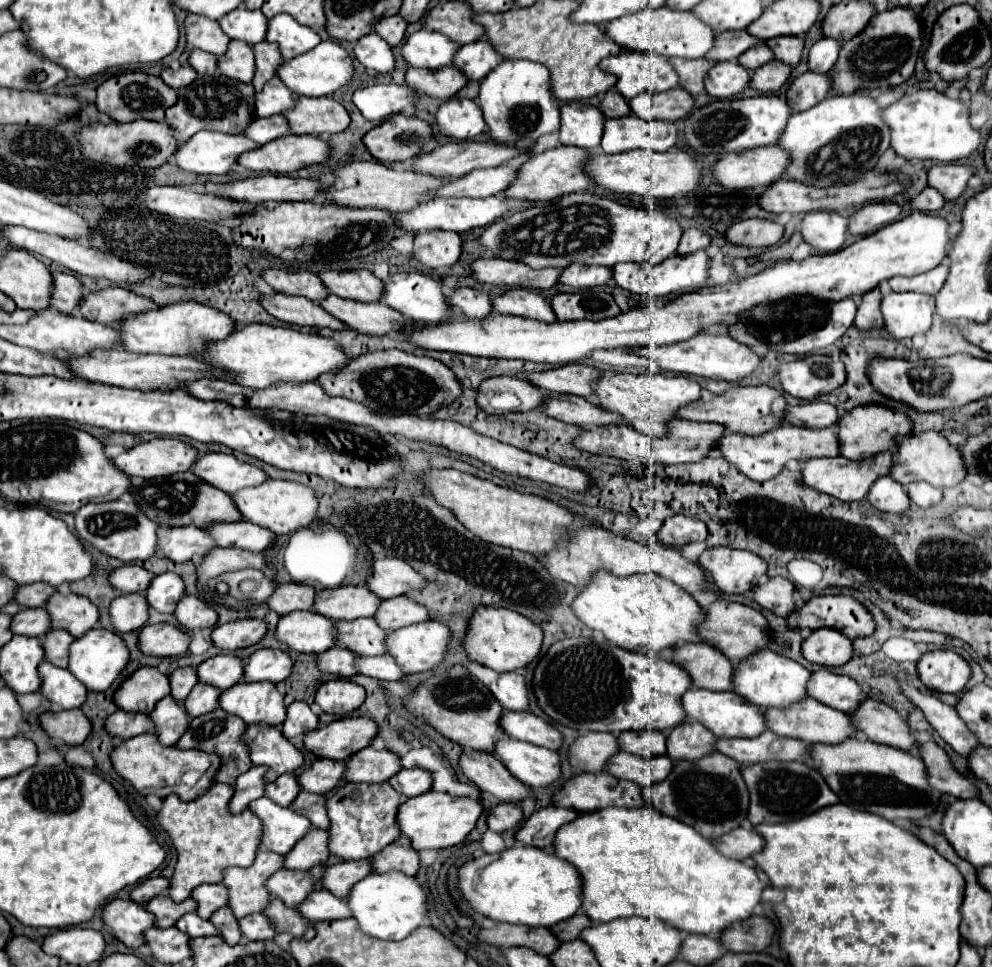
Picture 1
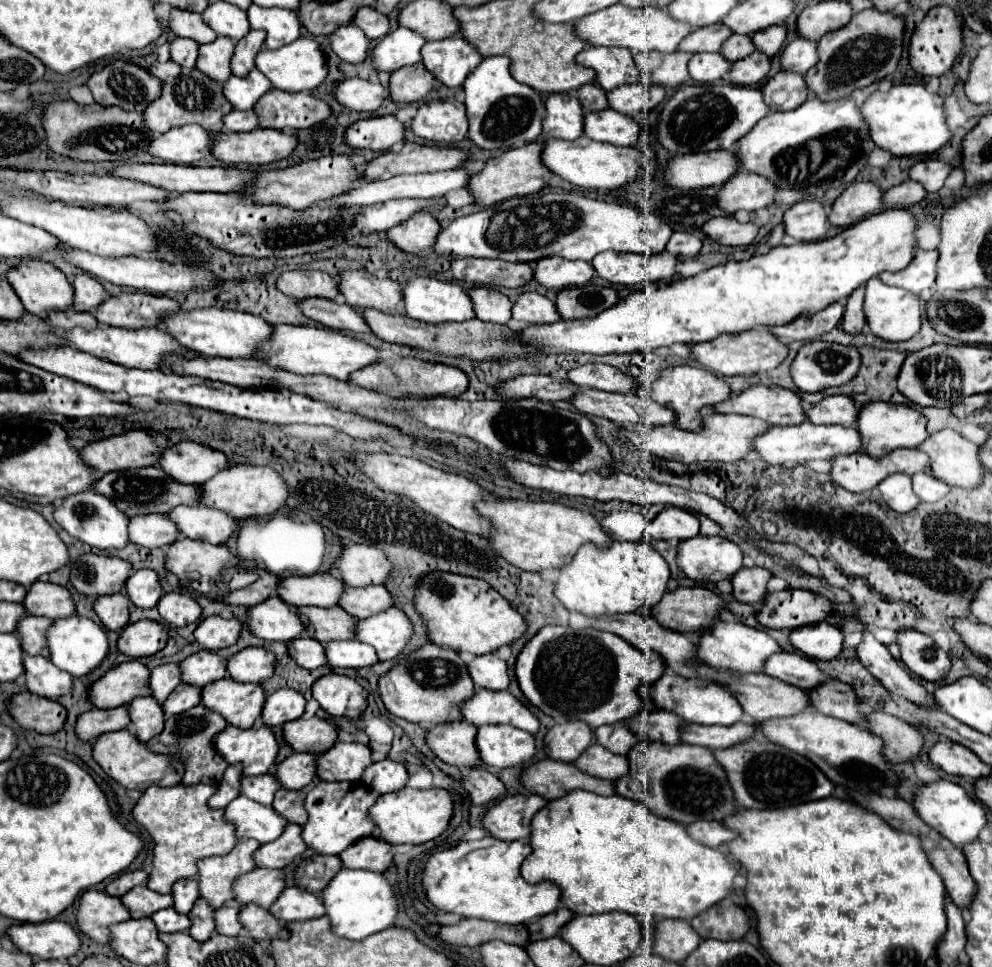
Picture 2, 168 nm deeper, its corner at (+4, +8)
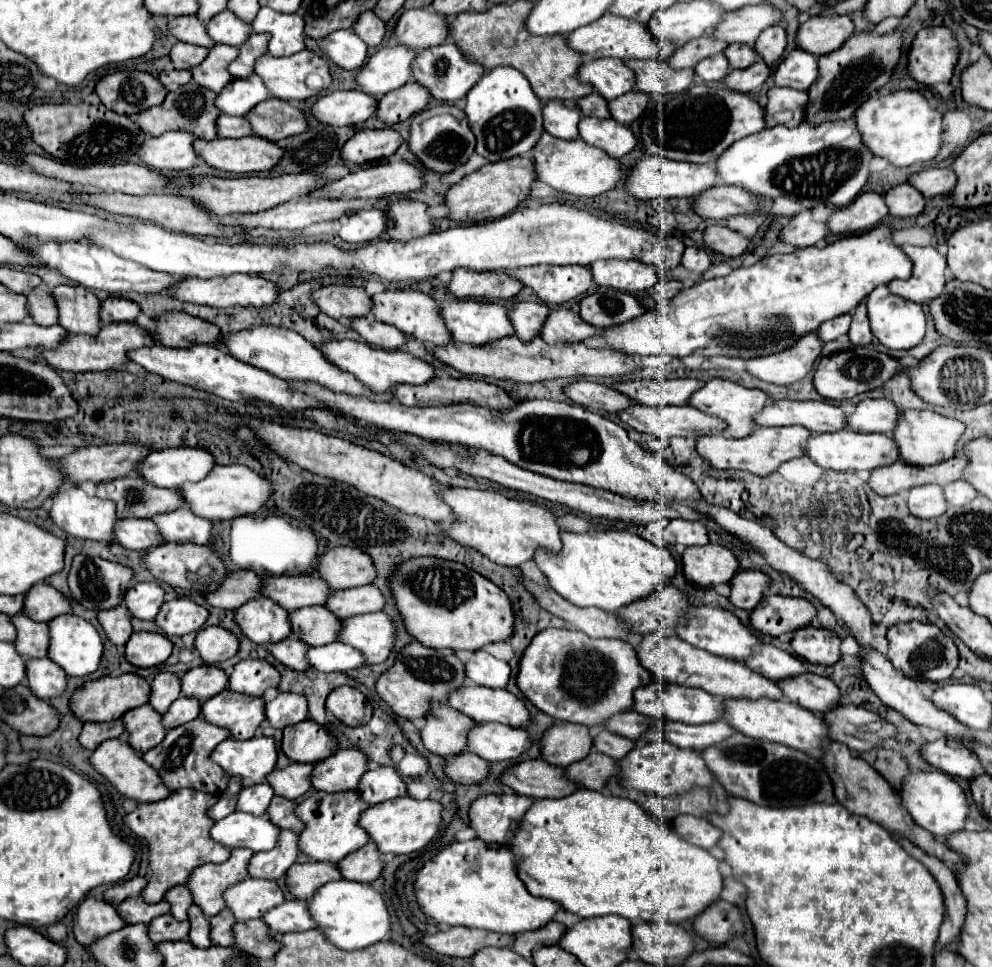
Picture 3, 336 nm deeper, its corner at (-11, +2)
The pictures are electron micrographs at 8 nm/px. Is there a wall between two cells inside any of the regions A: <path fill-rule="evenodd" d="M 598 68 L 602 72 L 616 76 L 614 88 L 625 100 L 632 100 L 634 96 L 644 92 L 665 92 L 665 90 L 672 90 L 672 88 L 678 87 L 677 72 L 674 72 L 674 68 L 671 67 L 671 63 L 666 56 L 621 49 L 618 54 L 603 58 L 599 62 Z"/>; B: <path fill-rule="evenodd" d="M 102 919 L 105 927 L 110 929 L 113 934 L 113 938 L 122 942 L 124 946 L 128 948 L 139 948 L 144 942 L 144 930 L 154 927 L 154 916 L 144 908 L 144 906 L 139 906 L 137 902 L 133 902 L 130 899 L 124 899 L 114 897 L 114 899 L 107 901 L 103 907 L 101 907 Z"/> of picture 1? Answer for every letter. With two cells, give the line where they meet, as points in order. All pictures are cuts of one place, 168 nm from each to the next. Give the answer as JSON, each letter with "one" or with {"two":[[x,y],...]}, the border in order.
{"A":"one","B":"one"}

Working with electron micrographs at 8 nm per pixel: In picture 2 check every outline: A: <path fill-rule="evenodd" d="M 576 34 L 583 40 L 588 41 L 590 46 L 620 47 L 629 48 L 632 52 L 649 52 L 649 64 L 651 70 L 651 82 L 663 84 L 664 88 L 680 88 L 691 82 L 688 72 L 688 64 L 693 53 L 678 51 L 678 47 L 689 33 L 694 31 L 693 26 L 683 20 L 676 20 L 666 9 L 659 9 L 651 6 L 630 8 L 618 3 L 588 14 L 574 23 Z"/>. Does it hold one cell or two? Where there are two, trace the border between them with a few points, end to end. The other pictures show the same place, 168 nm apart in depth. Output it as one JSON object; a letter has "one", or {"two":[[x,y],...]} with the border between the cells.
{"A":{"two":[[677,51],[653,50],[649,52]]}}

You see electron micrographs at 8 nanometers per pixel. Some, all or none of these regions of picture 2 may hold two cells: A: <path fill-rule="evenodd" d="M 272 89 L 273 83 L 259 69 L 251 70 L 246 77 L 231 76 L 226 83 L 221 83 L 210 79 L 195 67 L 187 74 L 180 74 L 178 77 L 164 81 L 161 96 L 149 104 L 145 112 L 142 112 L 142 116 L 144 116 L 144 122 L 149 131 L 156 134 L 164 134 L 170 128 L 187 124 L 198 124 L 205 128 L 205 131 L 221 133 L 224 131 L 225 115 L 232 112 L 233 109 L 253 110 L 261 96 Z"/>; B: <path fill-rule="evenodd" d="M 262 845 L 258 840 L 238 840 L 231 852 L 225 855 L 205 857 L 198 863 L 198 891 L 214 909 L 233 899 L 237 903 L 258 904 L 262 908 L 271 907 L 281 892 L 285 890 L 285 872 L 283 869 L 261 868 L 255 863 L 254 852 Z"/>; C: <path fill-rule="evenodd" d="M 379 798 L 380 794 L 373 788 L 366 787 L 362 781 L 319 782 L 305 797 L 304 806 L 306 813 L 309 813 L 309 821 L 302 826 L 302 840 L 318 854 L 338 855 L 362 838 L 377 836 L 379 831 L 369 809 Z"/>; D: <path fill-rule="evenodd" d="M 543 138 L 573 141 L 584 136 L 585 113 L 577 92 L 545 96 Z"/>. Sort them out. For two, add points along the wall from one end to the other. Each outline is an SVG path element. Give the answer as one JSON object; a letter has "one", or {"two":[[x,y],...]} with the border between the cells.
{"A":{"two":[[224,83],[223,92],[225,98],[234,108]]},"B":{"two":[[258,867],[247,871],[233,883],[232,891],[235,898]]},"C":"one","D":"one"}

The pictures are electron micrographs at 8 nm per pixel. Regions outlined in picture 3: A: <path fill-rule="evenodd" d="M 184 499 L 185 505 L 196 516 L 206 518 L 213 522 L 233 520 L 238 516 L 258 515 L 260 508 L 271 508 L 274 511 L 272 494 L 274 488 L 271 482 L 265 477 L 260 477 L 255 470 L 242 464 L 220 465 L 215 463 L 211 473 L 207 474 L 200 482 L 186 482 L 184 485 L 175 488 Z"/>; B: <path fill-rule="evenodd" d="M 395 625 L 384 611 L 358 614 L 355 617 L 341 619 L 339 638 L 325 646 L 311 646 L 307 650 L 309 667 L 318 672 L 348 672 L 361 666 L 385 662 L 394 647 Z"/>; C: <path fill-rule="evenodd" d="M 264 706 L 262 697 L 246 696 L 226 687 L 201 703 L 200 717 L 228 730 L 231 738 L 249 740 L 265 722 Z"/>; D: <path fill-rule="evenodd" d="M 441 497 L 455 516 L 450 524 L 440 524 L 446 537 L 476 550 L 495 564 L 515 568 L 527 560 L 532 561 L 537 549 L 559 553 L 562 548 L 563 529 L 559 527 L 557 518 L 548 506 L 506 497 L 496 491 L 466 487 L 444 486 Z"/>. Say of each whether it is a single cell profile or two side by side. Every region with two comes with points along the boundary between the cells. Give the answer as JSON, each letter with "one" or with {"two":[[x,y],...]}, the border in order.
{"A":"one","B":{"two":[[337,641],[342,641],[355,647],[367,662]]},"C":"one","D":"one"}

